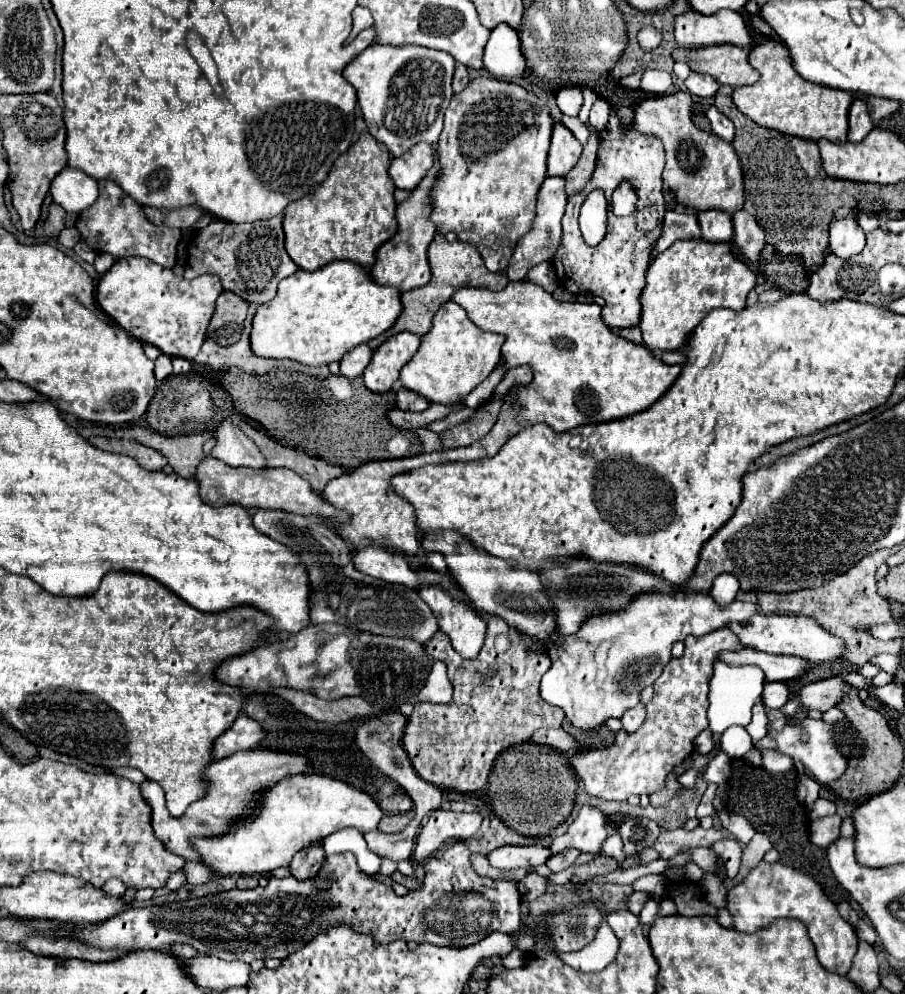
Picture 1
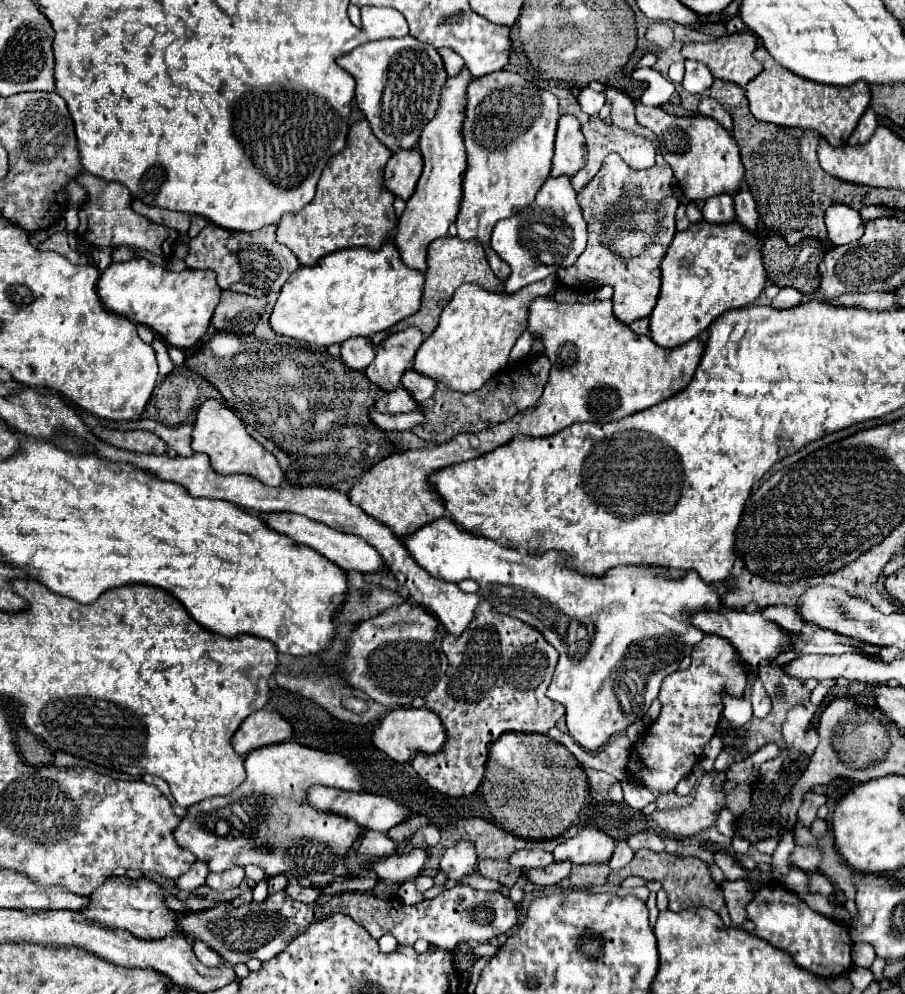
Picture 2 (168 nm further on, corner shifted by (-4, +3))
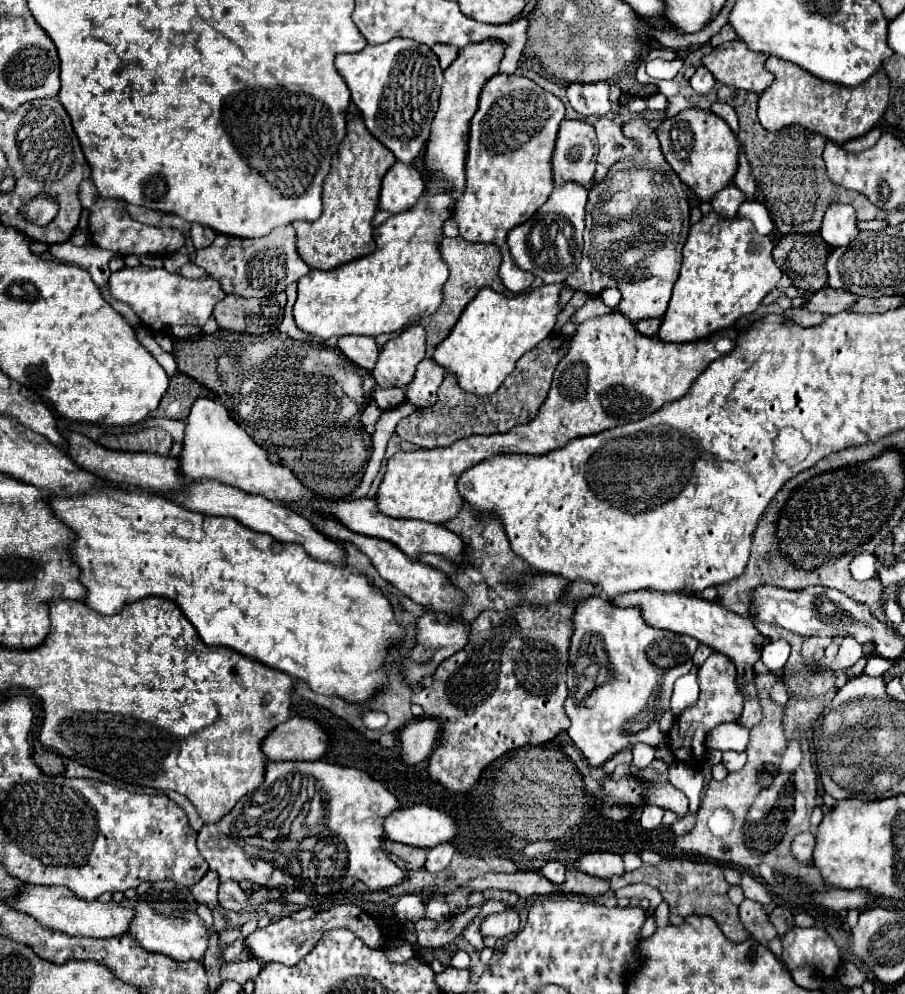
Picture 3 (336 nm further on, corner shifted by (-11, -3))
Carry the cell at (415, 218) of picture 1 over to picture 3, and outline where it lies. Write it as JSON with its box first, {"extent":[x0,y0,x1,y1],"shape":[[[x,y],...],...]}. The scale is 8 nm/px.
{"extent":[424,41,504,217],"shape":[[[484,41],[476,45],[468,45],[460,49],[458,59],[444,71],[444,83],[442,83],[442,93],[440,93],[440,107],[434,115],[432,121],[432,135],[426,145],[424,153],[424,165],[428,179],[436,179],[444,183],[442,191],[450,197],[450,207],[448,207],[448,217],[454,213],[456,201],[462,197],[466,185],[466,149],[468,149],[468,131],[470,131],[470,119],[474,117],[478,109],[478,95],[482,85],[498,73],[498,63],[504,55],[504,45],[498,41]]]}

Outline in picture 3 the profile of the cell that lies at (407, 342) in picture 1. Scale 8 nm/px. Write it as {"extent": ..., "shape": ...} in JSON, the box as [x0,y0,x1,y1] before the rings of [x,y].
{"extent":[372,325,426,387],"shape":[[[410,325],[384,345],[372,377],[376,379],[378,387],[406,387],[424,357],[426,331],[422,325]]]}

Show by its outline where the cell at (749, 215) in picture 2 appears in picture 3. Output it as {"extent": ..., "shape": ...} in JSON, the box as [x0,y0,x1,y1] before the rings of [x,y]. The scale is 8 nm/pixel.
{"extent":[734,151,756,201],"shape":[[[740,151],[740,165],[738,165],[738,171],[734,175],[734,185],[746,195],[748,201],[754,201],[754,195],[756,195],[756,181],[752,177],[752,171],[750,171],[750,163],[746,161],[744,153]]]}

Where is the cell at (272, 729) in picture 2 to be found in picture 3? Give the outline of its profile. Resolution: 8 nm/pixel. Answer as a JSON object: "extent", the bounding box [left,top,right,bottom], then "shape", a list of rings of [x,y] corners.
{"extent":[260,717,328,761],"shape":[[[290,717],[262,739],[260,749],[268,761],[316,761],[326,753],[328,737],[318,723]]]}

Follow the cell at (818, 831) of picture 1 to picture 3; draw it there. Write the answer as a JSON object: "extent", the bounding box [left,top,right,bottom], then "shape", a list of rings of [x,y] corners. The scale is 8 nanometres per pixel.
{"extent":[792,831,814,861],"shape":[[[806,831],[806,833],[800,833],[794,837],[792,841],[792,853],[798,861],[810,861],[812,859],[812,853],[814,853],[814,833],[812,831]]]}

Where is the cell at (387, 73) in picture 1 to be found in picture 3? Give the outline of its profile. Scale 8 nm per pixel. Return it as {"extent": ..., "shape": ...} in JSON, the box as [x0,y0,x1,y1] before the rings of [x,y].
{"extent":[336,39,442,163],"shape":[[[390,39],[382,45],[366,45],[358,53],[336,55],[336,69],[352,91],[368,131],[382,141],[398,161],[412,163],[430,137],[430,123],[438,109],[442,67],[434,51],[410,39]]]}

